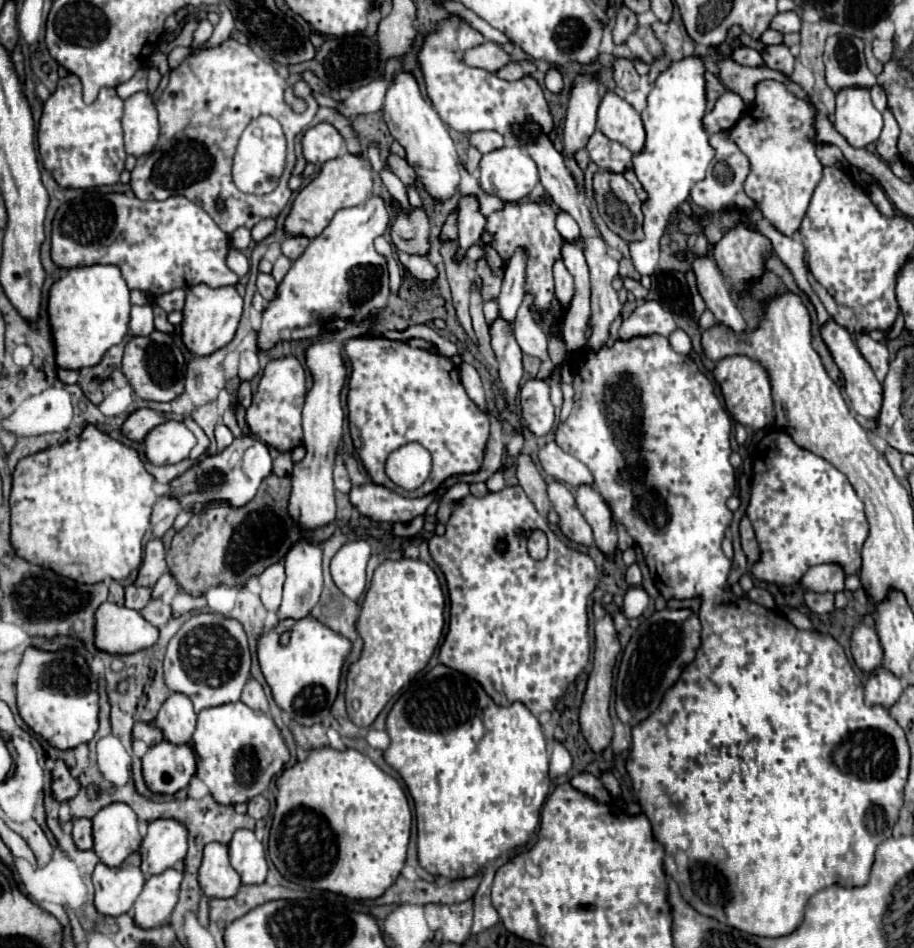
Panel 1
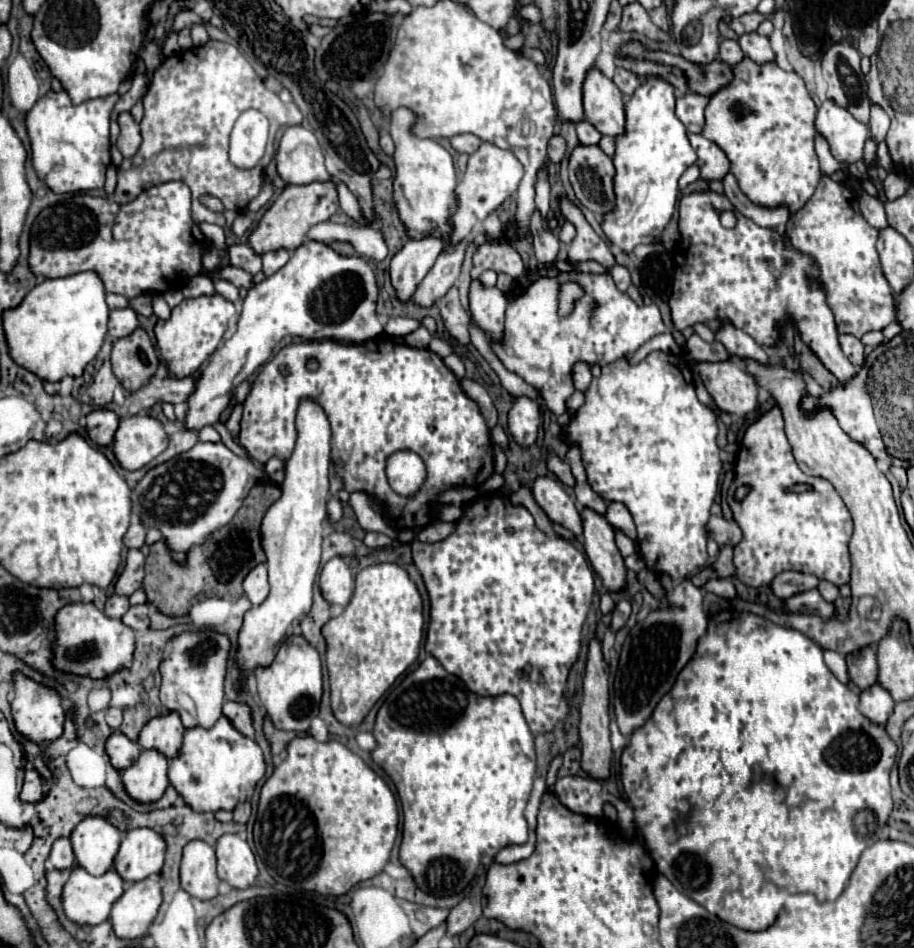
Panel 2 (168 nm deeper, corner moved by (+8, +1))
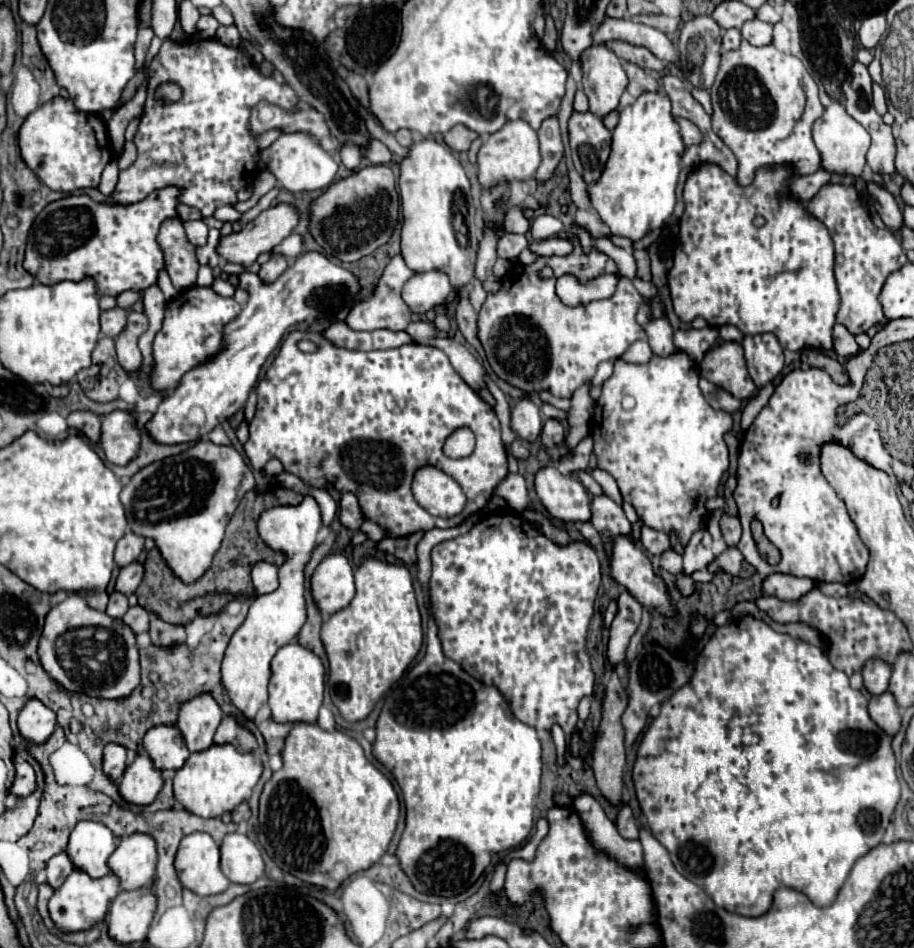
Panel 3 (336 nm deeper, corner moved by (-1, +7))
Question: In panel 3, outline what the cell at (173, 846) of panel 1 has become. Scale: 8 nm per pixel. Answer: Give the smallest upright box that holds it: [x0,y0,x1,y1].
[108,833,158,889]

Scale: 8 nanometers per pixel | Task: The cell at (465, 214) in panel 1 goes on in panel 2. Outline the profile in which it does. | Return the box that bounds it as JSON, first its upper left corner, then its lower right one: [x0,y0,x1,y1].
[411,241,469,307]

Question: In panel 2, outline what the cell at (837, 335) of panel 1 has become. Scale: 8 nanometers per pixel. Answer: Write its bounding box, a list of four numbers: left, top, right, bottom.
[669,191,857,383]

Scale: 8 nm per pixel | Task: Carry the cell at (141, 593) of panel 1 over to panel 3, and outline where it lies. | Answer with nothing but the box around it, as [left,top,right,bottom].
[106,591,128,619]

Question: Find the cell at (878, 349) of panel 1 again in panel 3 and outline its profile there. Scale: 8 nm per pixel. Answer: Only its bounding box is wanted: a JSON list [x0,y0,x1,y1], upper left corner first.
[834,323,860,357]

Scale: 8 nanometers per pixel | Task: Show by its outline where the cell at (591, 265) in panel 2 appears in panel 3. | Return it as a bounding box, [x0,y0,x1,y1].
[530,237,572,257]

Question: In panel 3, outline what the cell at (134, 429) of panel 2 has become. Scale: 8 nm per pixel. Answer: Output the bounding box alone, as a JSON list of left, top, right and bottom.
[100,411,140,465]

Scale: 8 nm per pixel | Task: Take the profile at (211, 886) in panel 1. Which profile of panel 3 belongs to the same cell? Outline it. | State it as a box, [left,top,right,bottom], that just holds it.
[176,833,230,895]

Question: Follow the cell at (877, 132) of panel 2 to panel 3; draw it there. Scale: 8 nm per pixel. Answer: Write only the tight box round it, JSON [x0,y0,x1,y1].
[872,83,888,115]

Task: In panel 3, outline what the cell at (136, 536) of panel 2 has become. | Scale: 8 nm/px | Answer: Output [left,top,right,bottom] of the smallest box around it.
[114,531,146,567]

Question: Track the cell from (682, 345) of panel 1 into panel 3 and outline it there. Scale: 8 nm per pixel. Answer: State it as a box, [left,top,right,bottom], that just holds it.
[622,339,652,363]

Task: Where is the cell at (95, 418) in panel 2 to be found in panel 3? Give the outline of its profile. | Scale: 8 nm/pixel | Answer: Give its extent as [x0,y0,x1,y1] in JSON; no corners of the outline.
[68,411,102,443]

